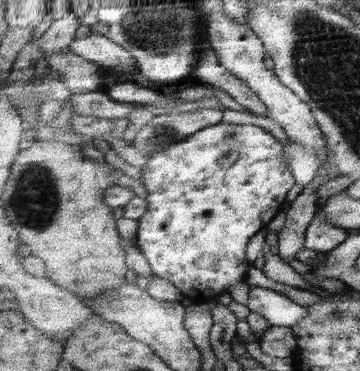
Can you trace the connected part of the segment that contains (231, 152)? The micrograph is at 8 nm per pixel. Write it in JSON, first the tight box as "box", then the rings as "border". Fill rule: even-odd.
{"box":[136,123,296,304],"border":[[[222,123],[205,127],[196,131],[186,137],[180,143],[174,145],[165,145],[160,147],[158,151],[154,151],[152,155],[148,156],[148,160],[144,167],[140,168],[140,181],[147,191],[145,200],[147,201],[146,211],[138,219],[138,229],[136,231],[137,245],[142,250],[142,253],[148,258],[153,269],[153,275],[163,279],[168,279],[175,287],[182,291],[182,294],[192,300],[194,304],[204,304],[206,302],[213,302],[218,296],[228,293],[228,289],[235,283],[245,282],[246,271],[250,267],[248,257],[246,257],[246,249],[250,239],[266,229],[269,223],[285,208],[287,203],[286,197],[290,193],[290,189],[296,185],[296,176],[292,174],[292,170],[286,164],[284,152],[282,152],[282,143],[266,132],[262,127],[251,124],[228,124]]]}

